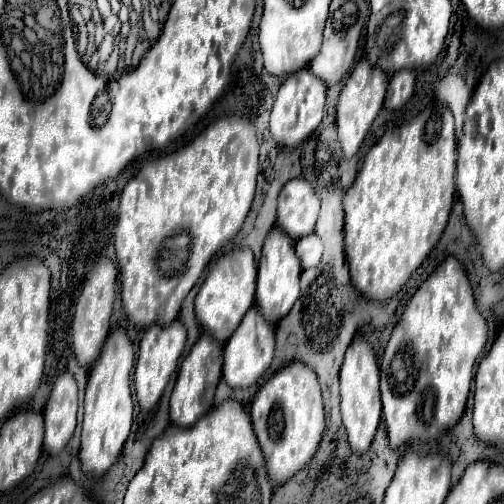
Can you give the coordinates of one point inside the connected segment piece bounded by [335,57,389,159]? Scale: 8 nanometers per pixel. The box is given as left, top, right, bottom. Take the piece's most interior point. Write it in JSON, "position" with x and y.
{"position":[361,100]}

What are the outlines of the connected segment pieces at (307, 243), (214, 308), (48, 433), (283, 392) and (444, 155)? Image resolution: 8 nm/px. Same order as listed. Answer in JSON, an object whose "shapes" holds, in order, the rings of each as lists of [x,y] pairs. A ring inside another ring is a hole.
{"shapes":[[[[311,233],[307,237],[301,237],[295,243],[295,251],[297,251],[297,257],[299,257],[303,269],[309,269],[309,267],[319,265],[321,255],[323,255],[323,243],[315,233]]],[[[233,249],[231,253],[223,255],[215,261],[215,265],[209,269],[197,297],[195,297],[195,317],[199,325],[217,339],[217,343],[225,345],[229,335],[237,329],[237,323],[241,323],[245,311],[253,307],[255,303],[255,277],[257,277],[257,265],[251,249]]],[[[69,371],[55,379],[53,391],[45,405],[45,441],[49,455],[57,455],[73,437],[77,425],[77,383]]],[[[289,363],[279,369],[253,399],[251,421],[265,455],[269,479],[279,487],[313,459],[325,431],[325,409],[315,371],[305,363]]],[[[427,107],[407,125],[385,133],[365,155],[363,167],[343,199],[345,257],[353,287],[365,299],[391,299],[409,281],[409,277],[441,239],[455,201],[455,153],[457,139],[451,111],[447,107]]]]}

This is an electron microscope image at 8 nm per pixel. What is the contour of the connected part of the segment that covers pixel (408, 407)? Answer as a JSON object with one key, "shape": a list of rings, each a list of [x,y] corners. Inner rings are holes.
{"shape":[[[447,257],[439,265],[439,269],[419,287],[403,315],[405,343],[413,347],[413,355],[417,355],[419,367],[413,391],[409,391],[405,399],[401,399],[401,395],[393,395],[393,387],[389,387],[389,363],[393,359],[393,351],[401,347],[401,323],[397,323],[381,361],[383,419],[387,425],[391,449],[399,449],[401,445],[407,445],[411,439],[425,441],[439,437],[447,429],[457,425],[467,405],[473,367],[487,341],[487,323],[475,307],[475,297],[467,273],[463,265],[453,257]]]}

